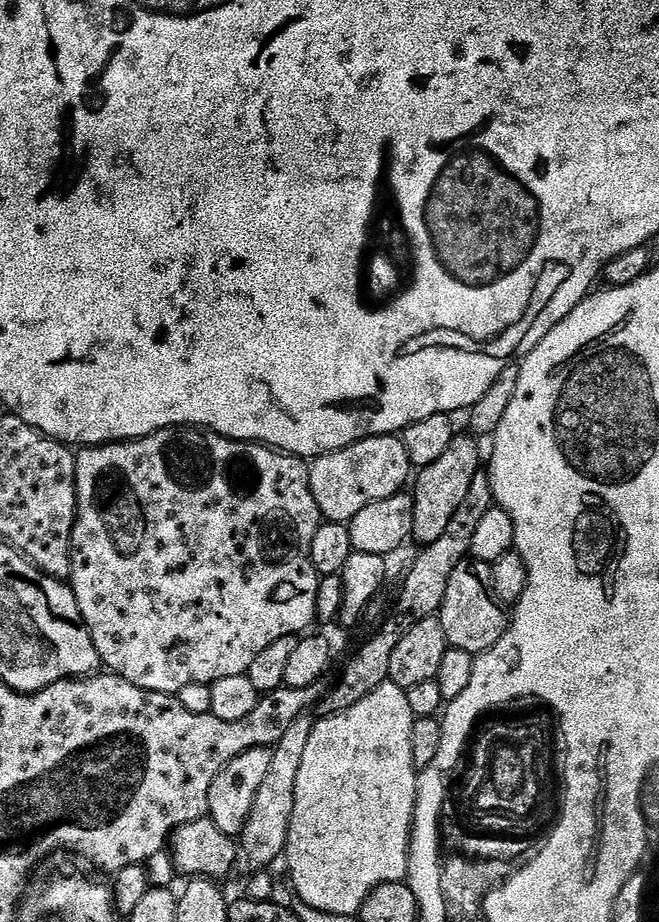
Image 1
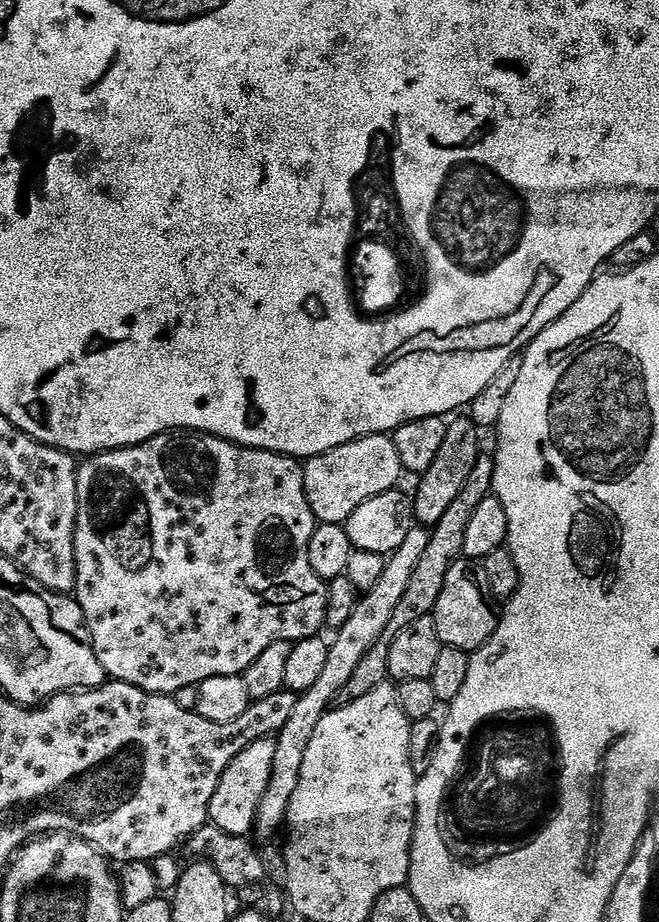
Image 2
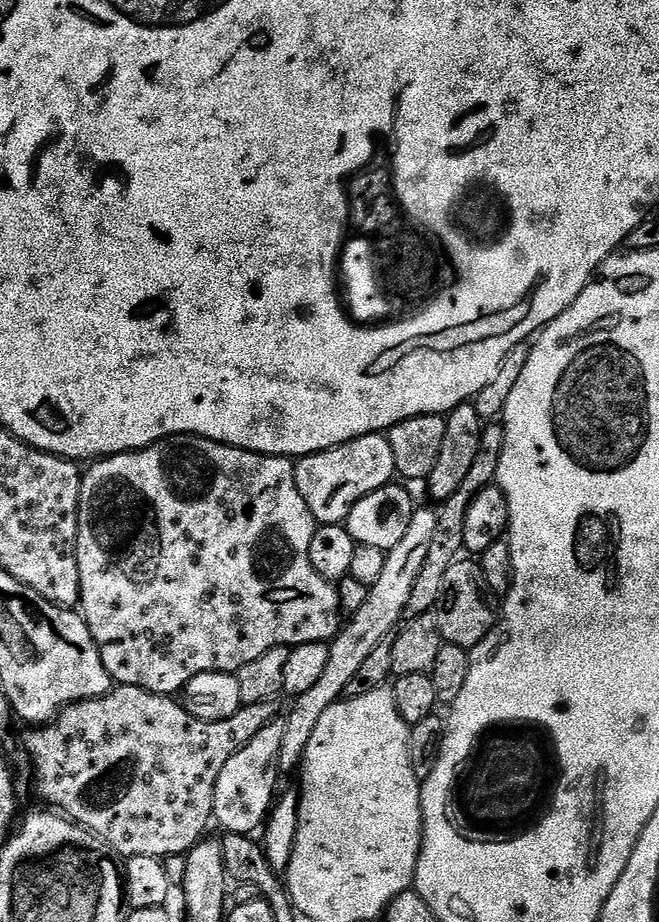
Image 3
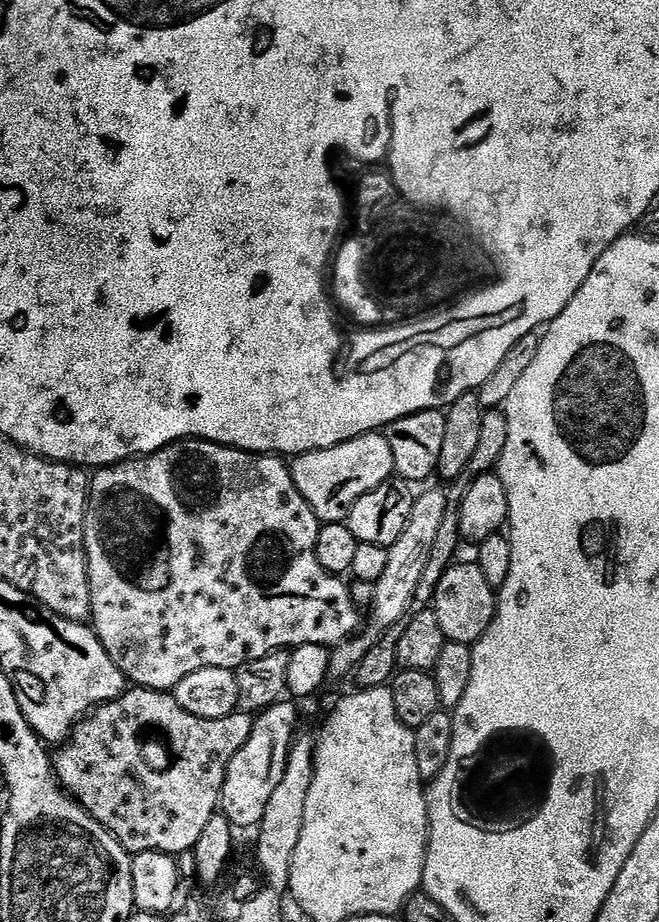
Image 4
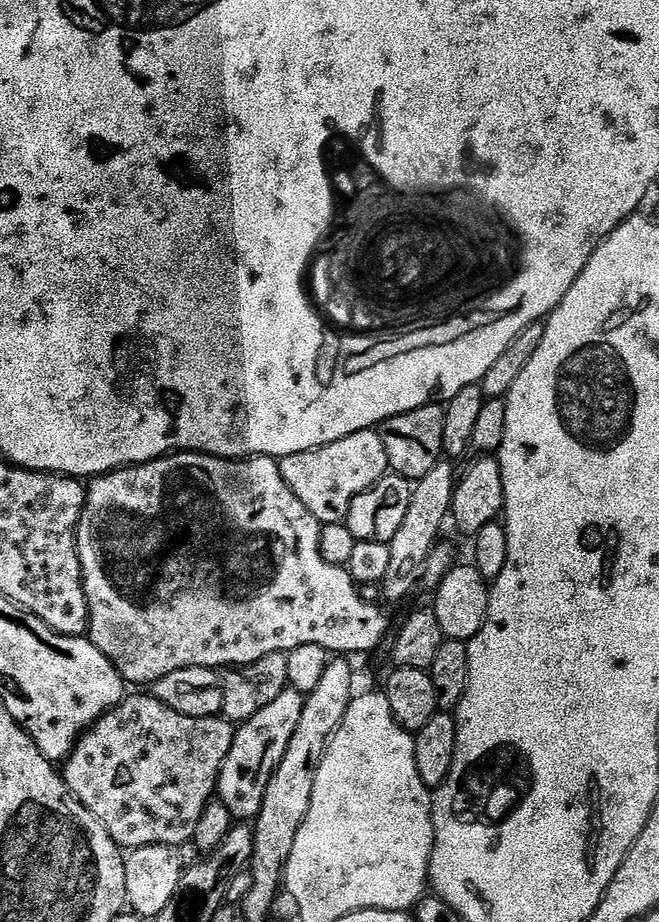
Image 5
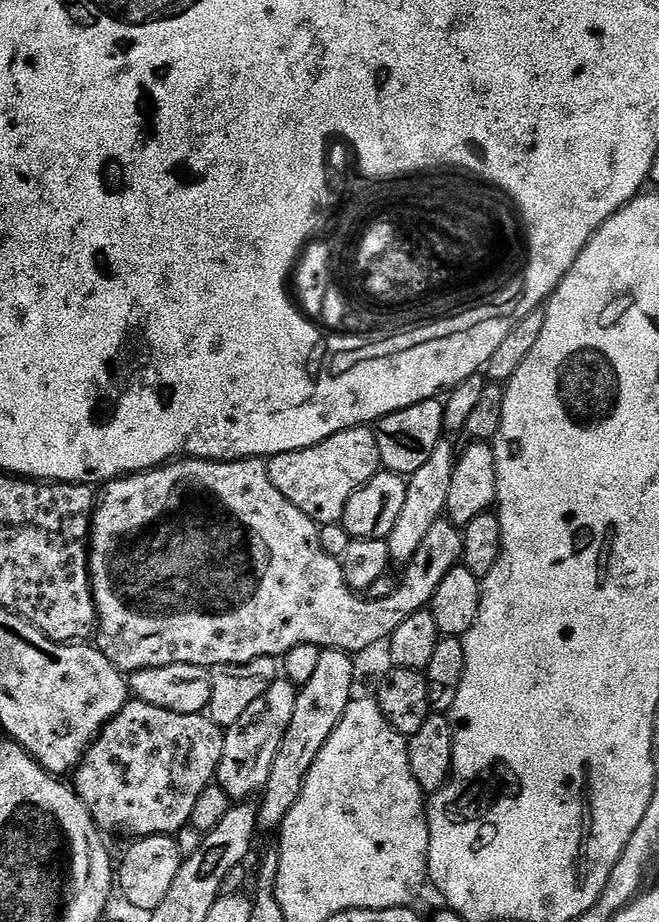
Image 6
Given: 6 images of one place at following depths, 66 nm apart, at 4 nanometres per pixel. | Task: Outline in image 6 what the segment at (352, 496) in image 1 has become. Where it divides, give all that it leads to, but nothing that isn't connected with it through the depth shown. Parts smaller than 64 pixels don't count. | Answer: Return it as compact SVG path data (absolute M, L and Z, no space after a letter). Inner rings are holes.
M368 426L339 432L312 448L278 454L267 465L270 482L278 486L278 492L317 526L341 523L350 498L382 468L376 434Z

